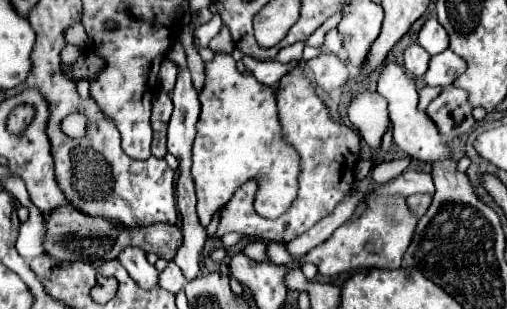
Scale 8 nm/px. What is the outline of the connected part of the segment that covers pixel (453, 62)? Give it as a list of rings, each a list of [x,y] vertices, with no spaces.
[[[450,49],[438,53],[432,57],[430,61],[430,67],[424,75],[424,81],[426,85],[438,85],[438,87],[446,87],[446,85],[452,85],[452,81],[464,73],[466,65],[464,65],[464,59],[458,57],[456,53],[452,53]]]

